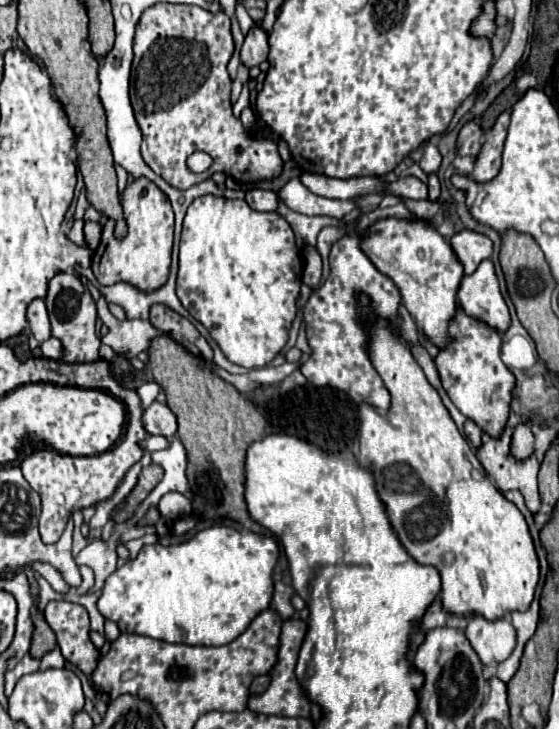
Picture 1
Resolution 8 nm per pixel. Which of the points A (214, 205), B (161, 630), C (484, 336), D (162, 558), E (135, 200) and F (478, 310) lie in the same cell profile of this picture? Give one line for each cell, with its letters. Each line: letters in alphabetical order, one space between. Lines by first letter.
A
B D
C
E
F

